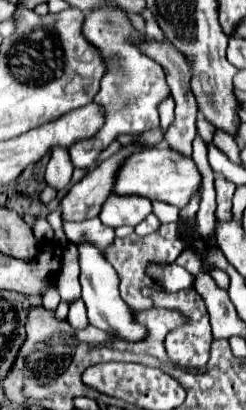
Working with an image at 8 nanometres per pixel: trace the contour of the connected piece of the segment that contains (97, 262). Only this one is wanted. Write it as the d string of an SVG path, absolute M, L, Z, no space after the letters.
M90 243L78 245L78 253L80 253L82 301L86 303L86 309L88 309L88 321L94 327L98 327L102 331L108 331L116 337L122 337L122 339L128 339L128 341L140 341L146 335L146 329L134 321L128 305L120 299L120 291L118 291L120 281L118 281L118 275L114 271L114 267Z

